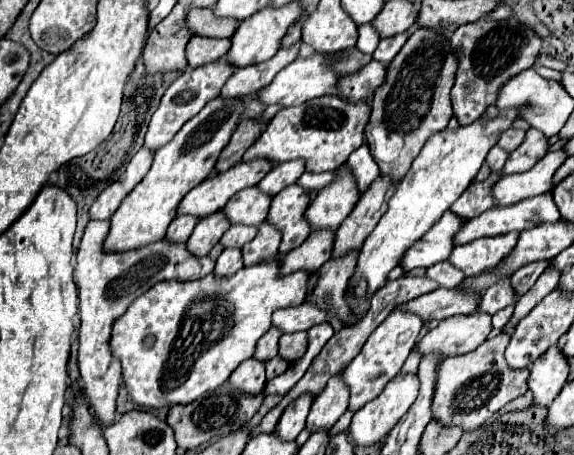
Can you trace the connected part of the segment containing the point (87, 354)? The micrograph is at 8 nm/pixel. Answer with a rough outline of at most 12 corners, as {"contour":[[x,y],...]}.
{"contour":[[91,220],[75,254],[77,362],[103,426],[115,422],[113,322],[189,254],[165,240],[105,252]]}

